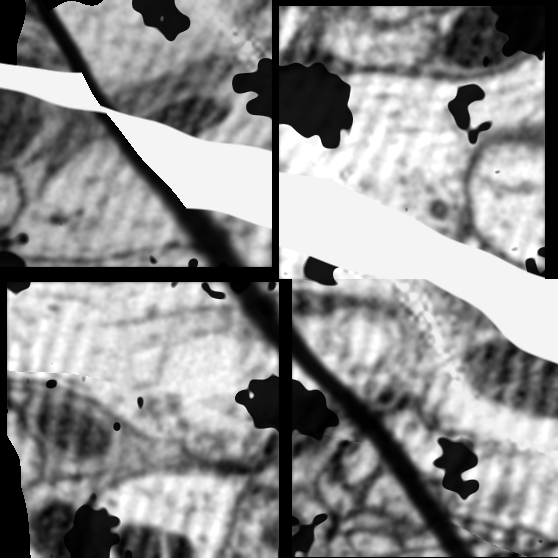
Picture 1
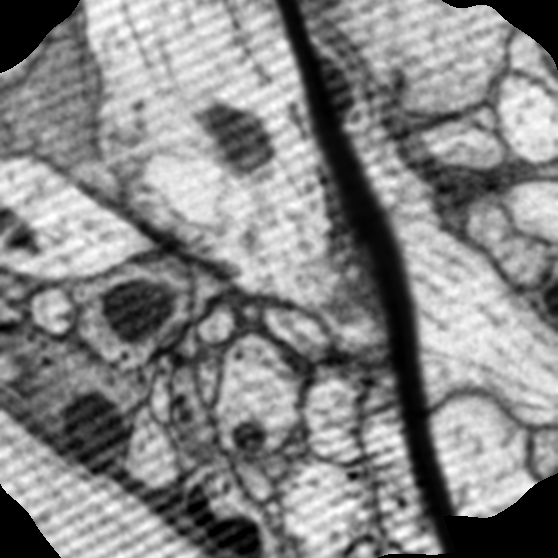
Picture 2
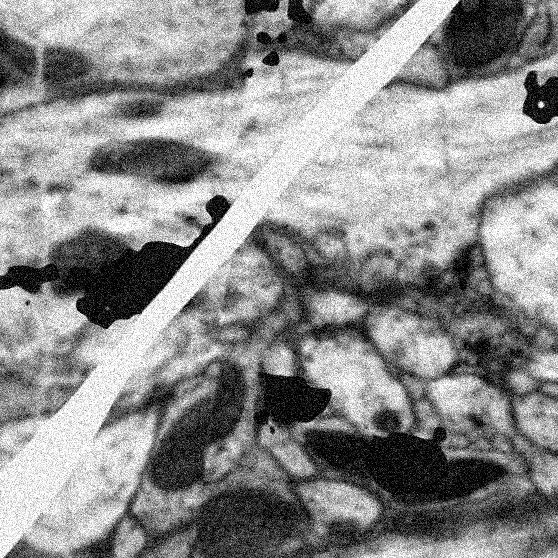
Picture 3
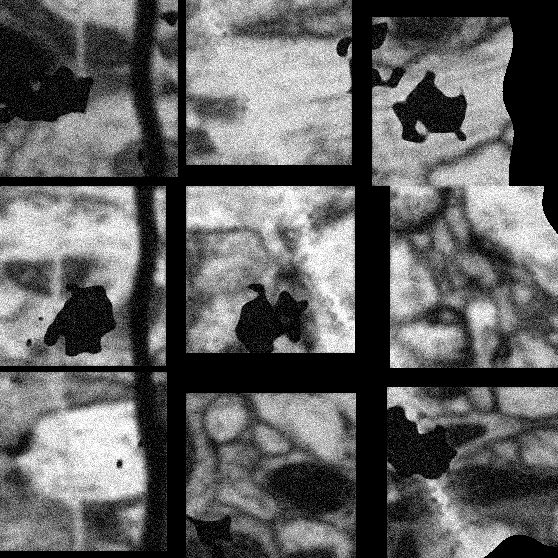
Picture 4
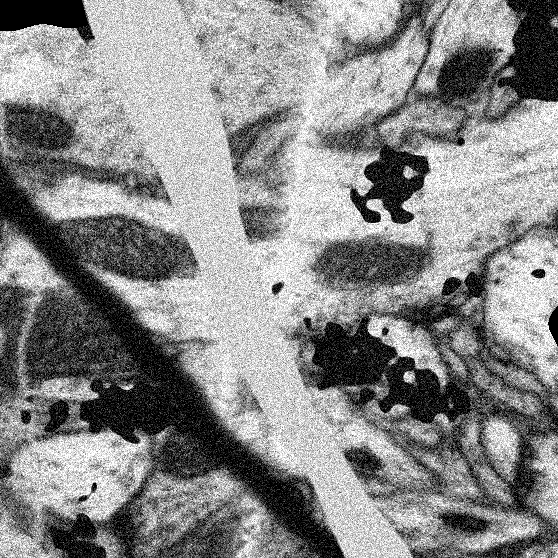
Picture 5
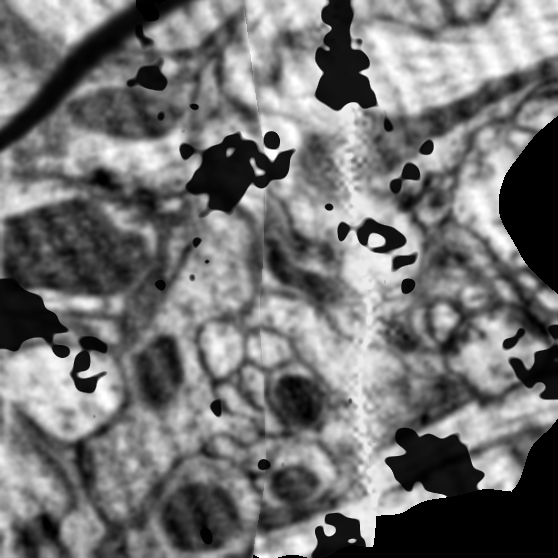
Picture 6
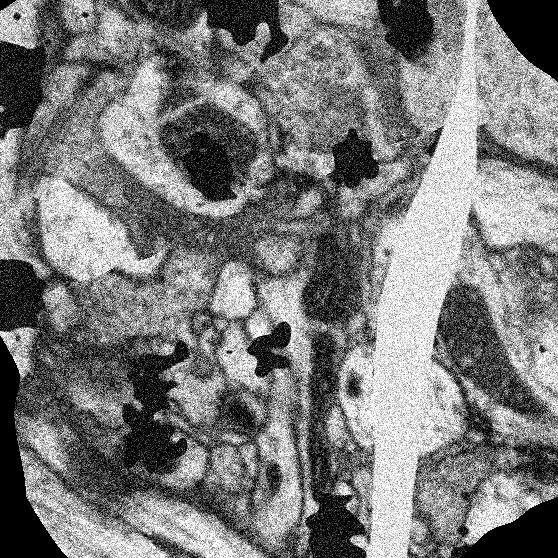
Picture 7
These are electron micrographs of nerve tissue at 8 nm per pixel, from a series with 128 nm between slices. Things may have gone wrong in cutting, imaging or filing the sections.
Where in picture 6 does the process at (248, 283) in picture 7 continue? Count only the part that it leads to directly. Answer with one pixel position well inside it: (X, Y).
(224, 349)

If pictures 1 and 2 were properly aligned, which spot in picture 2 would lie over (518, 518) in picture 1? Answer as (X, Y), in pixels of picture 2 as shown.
(296, 531)

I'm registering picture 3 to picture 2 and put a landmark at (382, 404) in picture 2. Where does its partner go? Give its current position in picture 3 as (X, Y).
(412, 309)

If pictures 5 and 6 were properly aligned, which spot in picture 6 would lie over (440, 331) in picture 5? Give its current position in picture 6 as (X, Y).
(415, 221)

